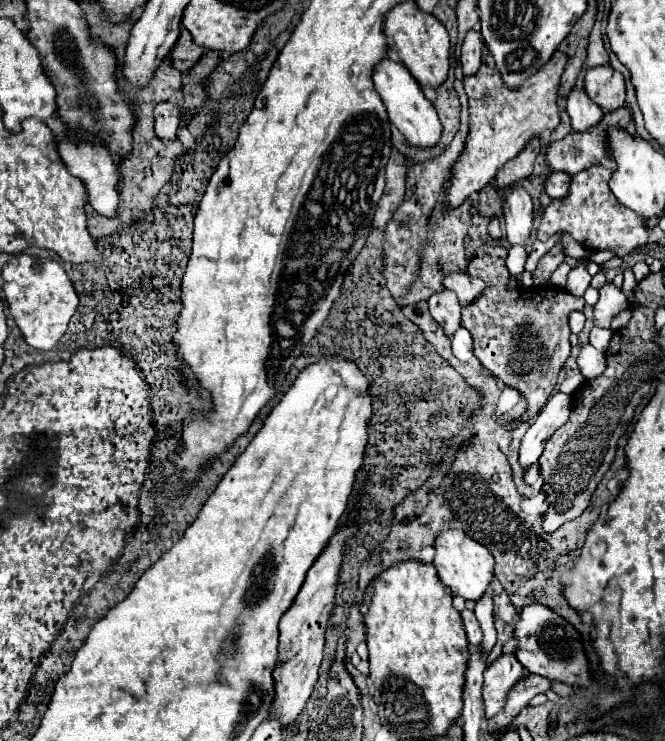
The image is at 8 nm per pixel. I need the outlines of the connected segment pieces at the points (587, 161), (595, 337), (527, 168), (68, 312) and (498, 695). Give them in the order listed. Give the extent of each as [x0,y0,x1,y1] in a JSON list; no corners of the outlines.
[[546,106,632,175],[590,326,612,352],[496,136,540,188],[2,252,78,350],[484,654,524,718]]

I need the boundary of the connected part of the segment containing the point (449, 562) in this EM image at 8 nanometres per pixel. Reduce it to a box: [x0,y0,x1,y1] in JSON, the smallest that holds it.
[434,530,494,600]

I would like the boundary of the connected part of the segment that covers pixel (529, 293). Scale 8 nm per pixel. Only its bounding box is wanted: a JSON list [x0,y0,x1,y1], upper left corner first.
[462,244,584,418]

